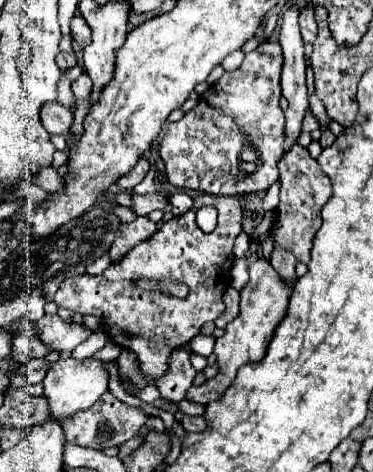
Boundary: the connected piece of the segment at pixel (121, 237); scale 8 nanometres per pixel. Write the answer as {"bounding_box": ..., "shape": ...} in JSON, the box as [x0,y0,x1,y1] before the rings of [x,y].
{"bounding_box":[109,217,157,261],"shape":[[[137,217],[131,223],[121,223],[115,233],[115,241],[109,249],[111,261],[119,261],[131,247],[151,237],[155,231],[157,231],[157,223],[153,223],[149,217]]]}

